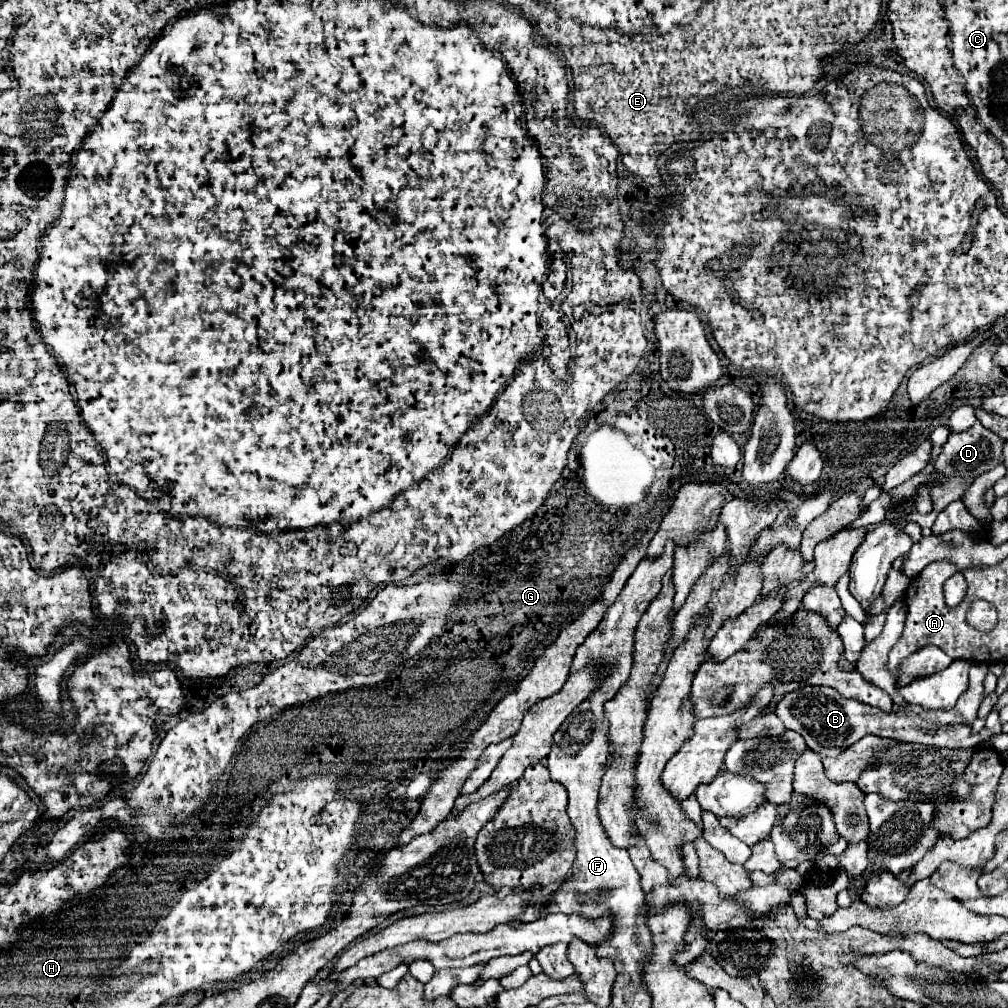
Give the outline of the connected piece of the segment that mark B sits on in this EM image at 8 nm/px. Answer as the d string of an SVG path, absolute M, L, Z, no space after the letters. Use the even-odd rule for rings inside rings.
M805 685L805 687L799 687L799 689L783 695L783 699L777 703L775 713L787 729L801 733L803 739L807 741L807 745L821 757L835 757L841 751L831 751L833 747L847 749L849 745L853 745L855 741L859 741L861 737L865 737L869 733L879 735L879 737L893 737L893 739L905 741L905 743L925 743L925 745L949 747L949 749L977 747L991 737L989 729L981 729L979 733L973 733L971 727L967 727L967 725L949 725L949 727L941 727L935 733L923 733L913 721L909 721L905 717L897 717L895 713L885 713L885 711L869 707L865 703L845 699L831 687L815 687L815 685Z

